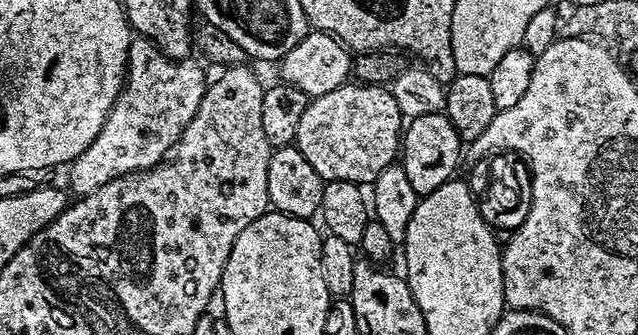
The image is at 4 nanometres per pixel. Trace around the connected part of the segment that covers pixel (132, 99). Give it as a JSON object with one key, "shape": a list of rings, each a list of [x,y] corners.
{"shape":[[[141,36],[131,37],[126,81],[104,120],[104,128],[100,128],[100,136],[96,136],[96,140],[92,140],[92,144],[88,144],[88,148],[84,148],[84,152],[80,152],[80,156],[69,163],[69,189],[74,189],[78,196],[90,194],[112,180],[123,178],[125,174],[145,172],[158,165],[177,147],[184,128],[188,128],[192,116],[196,116],[207,85],[208,77],[194,60],[169,58],[152,40]]]}

